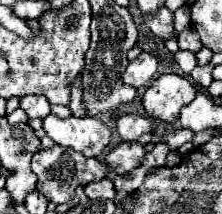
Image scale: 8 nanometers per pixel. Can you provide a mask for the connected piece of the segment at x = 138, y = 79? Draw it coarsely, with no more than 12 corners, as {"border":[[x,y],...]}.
{"border":[[142,53],[130,61],[122,83],[144,87],[158,69],[158,57]]}

